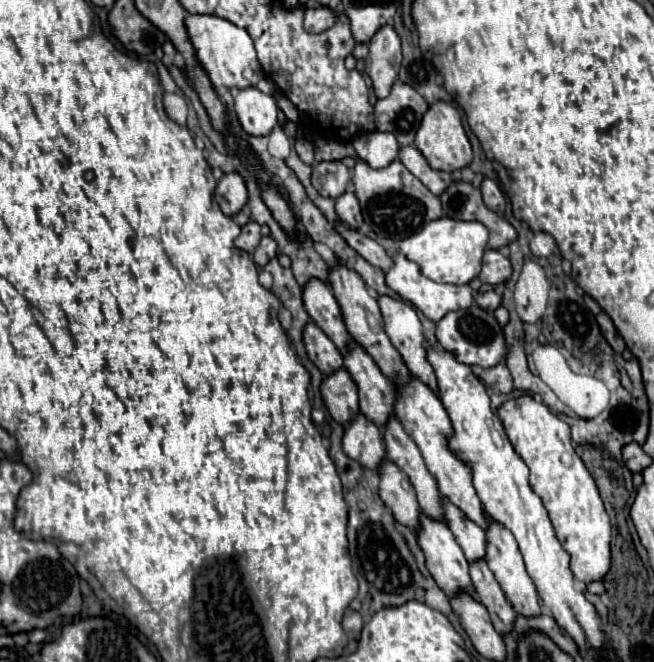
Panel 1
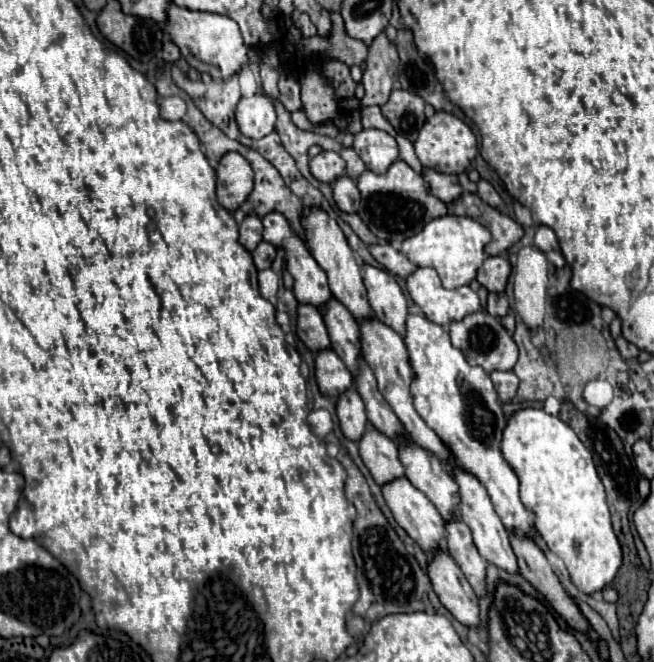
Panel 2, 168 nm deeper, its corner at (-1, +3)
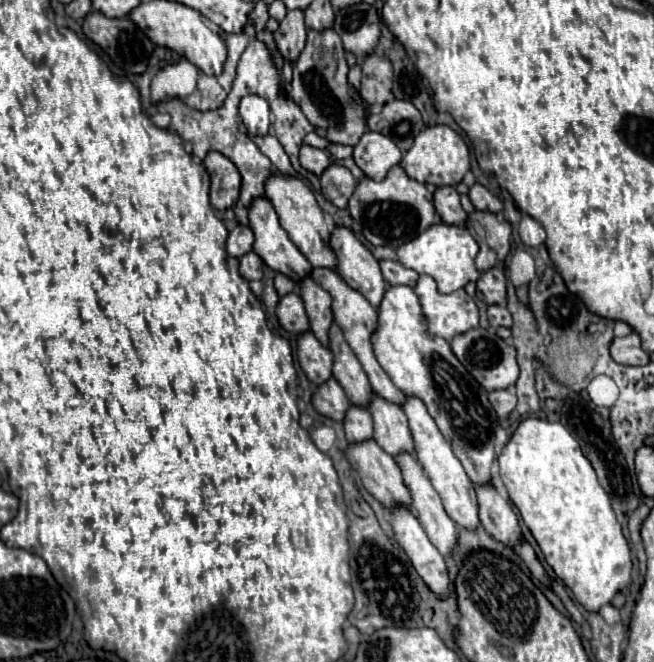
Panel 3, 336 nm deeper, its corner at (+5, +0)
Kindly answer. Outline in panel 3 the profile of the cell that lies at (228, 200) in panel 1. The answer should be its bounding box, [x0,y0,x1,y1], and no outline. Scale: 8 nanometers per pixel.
[204,152,242,212]

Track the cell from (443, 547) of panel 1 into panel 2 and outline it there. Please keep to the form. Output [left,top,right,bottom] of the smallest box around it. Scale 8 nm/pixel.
[382,477,446,553]

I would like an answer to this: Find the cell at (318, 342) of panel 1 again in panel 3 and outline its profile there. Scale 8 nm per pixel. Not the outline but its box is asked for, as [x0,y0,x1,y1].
[276,292,310,336]

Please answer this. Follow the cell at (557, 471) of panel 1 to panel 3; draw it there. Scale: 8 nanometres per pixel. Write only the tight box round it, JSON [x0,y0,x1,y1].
[498,416,632,612]

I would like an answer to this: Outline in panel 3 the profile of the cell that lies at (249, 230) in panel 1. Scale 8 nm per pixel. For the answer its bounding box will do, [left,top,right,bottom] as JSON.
[226,224,254,258]

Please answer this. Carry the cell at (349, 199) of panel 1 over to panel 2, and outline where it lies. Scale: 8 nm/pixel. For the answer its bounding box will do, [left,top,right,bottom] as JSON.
[332,175,360,213]

